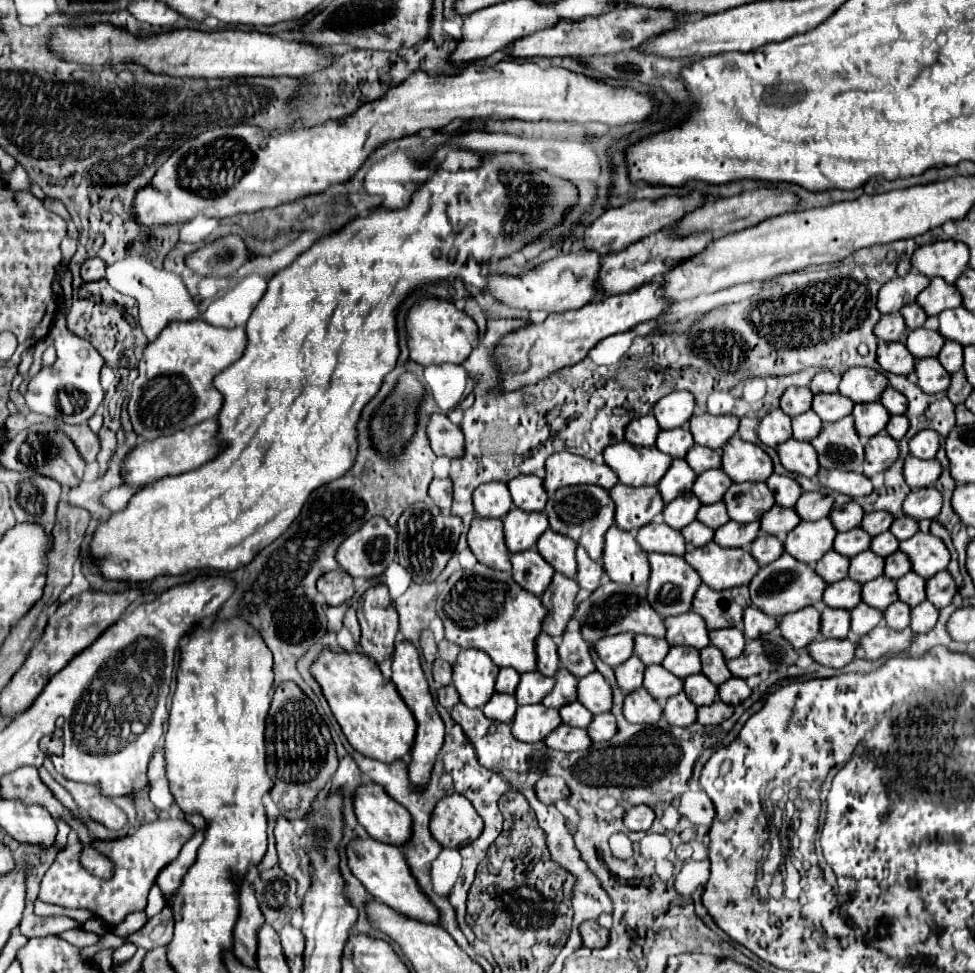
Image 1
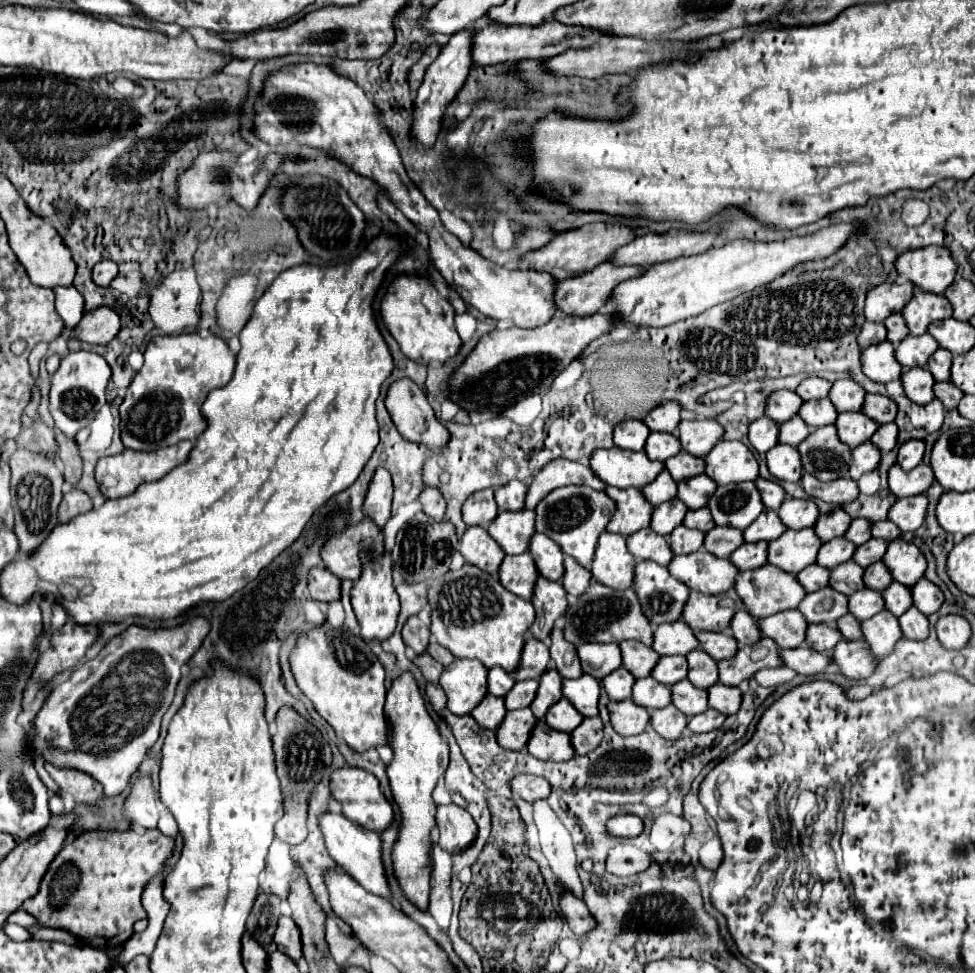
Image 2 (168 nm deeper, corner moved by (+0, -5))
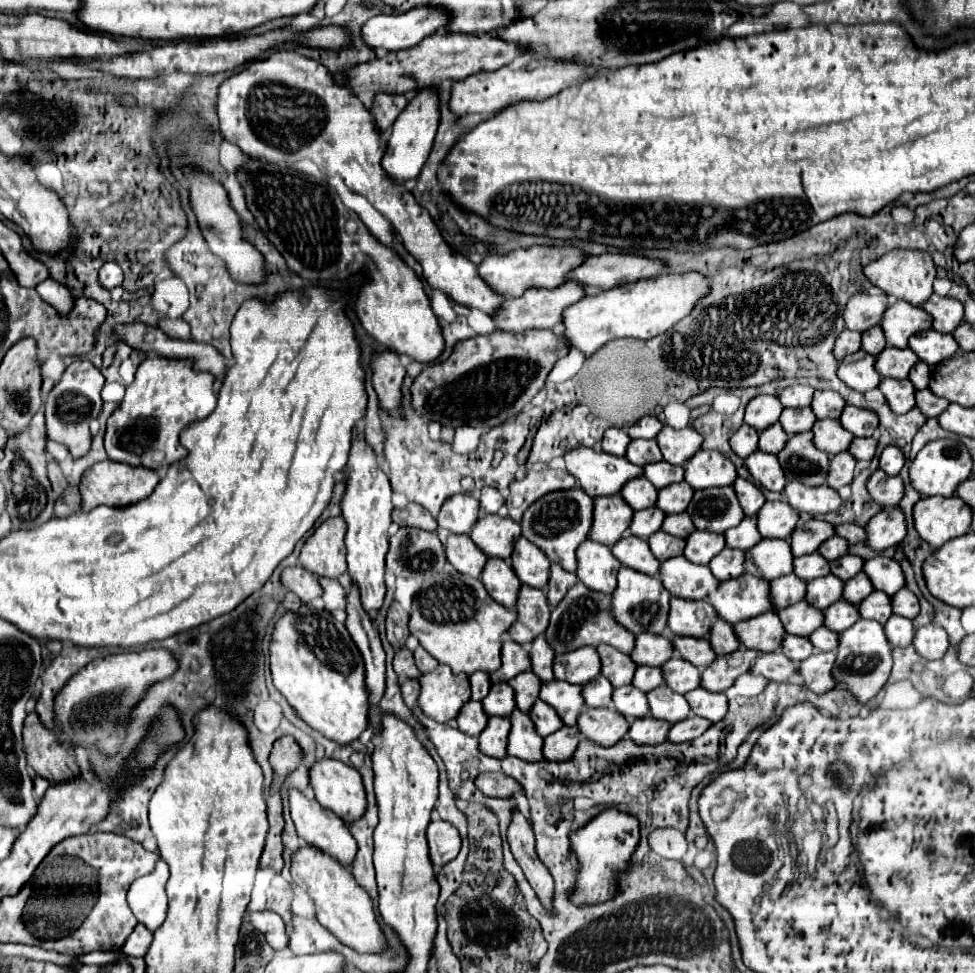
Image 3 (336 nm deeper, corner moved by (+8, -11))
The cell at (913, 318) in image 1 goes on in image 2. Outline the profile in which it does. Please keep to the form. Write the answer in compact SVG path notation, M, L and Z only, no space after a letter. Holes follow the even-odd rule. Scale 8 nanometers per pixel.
M896 313L896 315L888 317L888 319L884 321L884 325L886 325L886 329L888 329L888 341L894 343L894 345L900 343L900 341L908 335L908 325L906 325L902 313Z

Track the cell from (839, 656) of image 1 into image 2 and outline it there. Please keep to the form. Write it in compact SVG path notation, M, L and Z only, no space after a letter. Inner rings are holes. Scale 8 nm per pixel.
M810 647L782 649L780 651L780 657L782 657L784 665L792 667L800 675L816 675L816 673L822 673L832 663L832 659L828 659L828 653L820 653L820 651L814 651Z

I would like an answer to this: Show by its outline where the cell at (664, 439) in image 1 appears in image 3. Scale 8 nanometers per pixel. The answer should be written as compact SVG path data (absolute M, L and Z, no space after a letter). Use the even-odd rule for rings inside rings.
M636 439L636 441L630 441L626 457L628 457L628 461L632 461L634 465L640 465L640 467L644 467L646 463L662 461L662 453L658 449L656 439L648 439L648 441L646 439Z

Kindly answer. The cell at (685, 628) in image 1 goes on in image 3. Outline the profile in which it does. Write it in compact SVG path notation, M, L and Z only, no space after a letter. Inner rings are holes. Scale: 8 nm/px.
M640 633L636 637L636 645L630 653L630 659L636 665L650 665L650 667L660 667L664 661L668 661L674 653L672 639L664 635L654 635L654 633Z

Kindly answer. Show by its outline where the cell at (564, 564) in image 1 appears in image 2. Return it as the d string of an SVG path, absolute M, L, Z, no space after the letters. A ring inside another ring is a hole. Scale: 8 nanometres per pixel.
M544 533L532 535L528 551L542 577L550 581L560 581L564 577L564 553L552 543L552 539L544 537Z

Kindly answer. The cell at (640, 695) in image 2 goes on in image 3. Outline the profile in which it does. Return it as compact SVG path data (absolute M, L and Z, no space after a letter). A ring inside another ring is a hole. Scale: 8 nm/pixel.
M632 685L614 689L612 703L614 703L614 709L626 719L638 719L638 717L648 715L646 693L642 693L640 689L634 689Z

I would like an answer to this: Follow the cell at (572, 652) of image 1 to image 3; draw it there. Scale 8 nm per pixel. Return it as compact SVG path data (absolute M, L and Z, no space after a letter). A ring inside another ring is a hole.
M542 635L532 641L528 655L530 655L530 663L532 663L532 673L536 673L542 681L552 681L554 679L554 675L552 675L554 653Z

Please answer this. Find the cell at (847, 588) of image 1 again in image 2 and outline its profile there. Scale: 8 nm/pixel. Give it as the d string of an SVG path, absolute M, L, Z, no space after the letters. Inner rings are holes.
M824 587L816 593L808 593L800 603L800 613L808 623L836 623L836 619L848 613L848 597L840 595L832 587Z

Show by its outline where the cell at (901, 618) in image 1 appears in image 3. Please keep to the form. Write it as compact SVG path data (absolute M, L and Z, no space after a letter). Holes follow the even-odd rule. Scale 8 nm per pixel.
M858 619L852 627L844 629L840 633L840 645L836 651L836 669L832 669L834 681L840 685L846 685L846 691L854 695L854 699L862 705L866 705L870 699L876 697L876 693L884 687L884 683L890 677L892 669L892 653L890 645L886 641L884 629L876 621Z

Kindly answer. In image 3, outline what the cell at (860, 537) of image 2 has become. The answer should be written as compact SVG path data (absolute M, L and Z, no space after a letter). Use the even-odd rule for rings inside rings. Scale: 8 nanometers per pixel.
M838 535L830 537L828 541L824 541L824 543L820 545L820 549L818 549L818 553L820 553L824 559L828 559L828 561L834 561L834 559L846 555L846 551L848 551L848 541L842 539L842 537L838 537Z

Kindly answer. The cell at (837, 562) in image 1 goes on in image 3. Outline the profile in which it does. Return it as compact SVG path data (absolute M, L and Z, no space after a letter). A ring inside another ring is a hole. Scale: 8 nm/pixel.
M794 573L786 577L778 577L776 581L770 581L770 601L774 611L780 611L788 605L802 601L804 593L806 593L806 583L800 581Z

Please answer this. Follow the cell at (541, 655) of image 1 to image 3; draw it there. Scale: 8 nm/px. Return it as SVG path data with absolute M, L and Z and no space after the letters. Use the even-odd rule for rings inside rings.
M504 639L502 643L502 667L490 675L490 681L510 681L512 677L516 677L522 671L528 671L530 663L528 663L528 649L518 645L516 641Z

